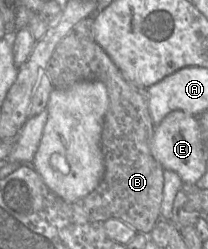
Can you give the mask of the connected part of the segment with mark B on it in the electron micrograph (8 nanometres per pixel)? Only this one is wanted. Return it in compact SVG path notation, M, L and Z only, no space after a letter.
M93 17L82 19L58 43L45 73L54 88L98 80L106 85L108 91L109 107L101 133L105 173L100 184L91 193L73 203L75 211L84 214L91 221L105 222L116 218L129 224L137 232L150 233L161 213L164 168L151 153L155 125L149 111L147 88L130 83L95 41Z

